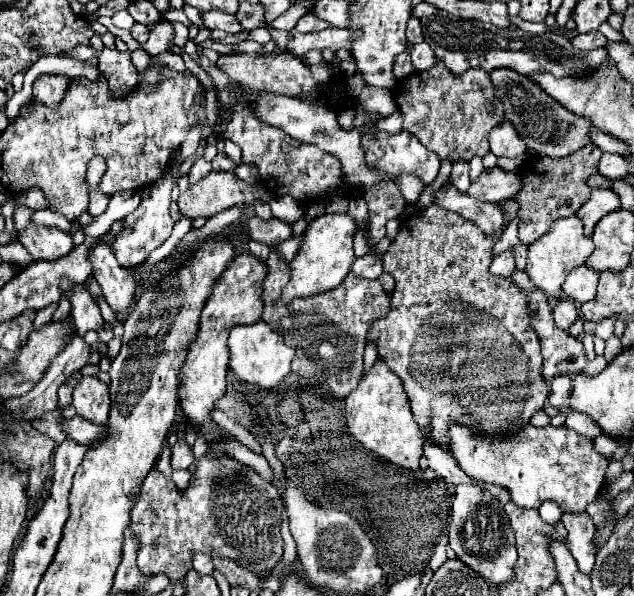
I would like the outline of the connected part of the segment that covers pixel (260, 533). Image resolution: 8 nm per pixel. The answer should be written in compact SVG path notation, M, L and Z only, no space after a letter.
M206 454L198 462L196 478L190 482L184 494L180 494L174 482L168 482L160 474L160 470L152 470L144 480L140 502L136 504L132 514L134 532L138 534L142 544L138 552L138 568L146 576L162 572L168 578L178 580L184 578L186 572L192 568L194 554L204 552L208 556L216 554L222 558L230 558L254 574L266 574L282 558L280 524L282 524L282 502L278 498L276 486L266 482L252 468L236 462L234 458L226 458L226 456L212 458L210 454Z

